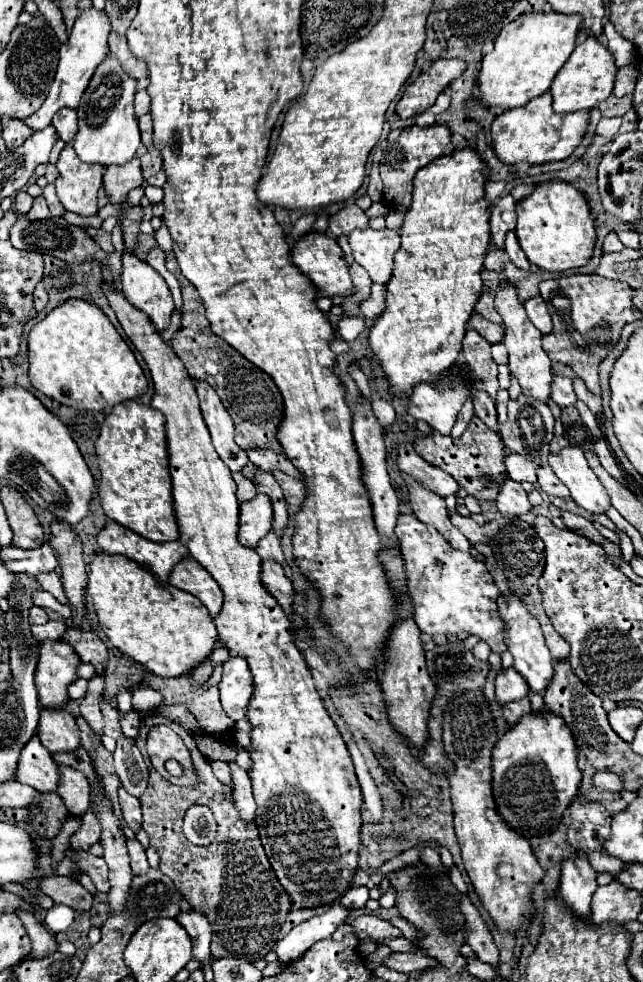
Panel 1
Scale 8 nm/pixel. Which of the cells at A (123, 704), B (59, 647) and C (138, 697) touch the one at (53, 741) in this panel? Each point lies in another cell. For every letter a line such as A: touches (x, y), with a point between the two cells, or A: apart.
A: apart
B: touches (52, 710)
C: apart

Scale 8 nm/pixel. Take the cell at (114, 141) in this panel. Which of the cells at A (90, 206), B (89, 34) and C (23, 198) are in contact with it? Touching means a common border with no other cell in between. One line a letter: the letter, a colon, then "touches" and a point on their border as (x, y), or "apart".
A: touches (84, 161)
B: touches (89, 81)
C: apart

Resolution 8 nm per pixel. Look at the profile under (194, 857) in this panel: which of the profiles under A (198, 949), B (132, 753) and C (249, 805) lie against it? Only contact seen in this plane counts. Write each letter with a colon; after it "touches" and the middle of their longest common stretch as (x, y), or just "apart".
A: touches (211, 930)
B: touches (145, 765)
C: touches (236, 809)

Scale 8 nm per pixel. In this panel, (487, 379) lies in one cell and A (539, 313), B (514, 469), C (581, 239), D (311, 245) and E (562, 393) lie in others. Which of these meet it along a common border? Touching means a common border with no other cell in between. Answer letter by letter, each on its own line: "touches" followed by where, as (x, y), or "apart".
A: apart
B: apart
C: apart
D: apart
E: apart

